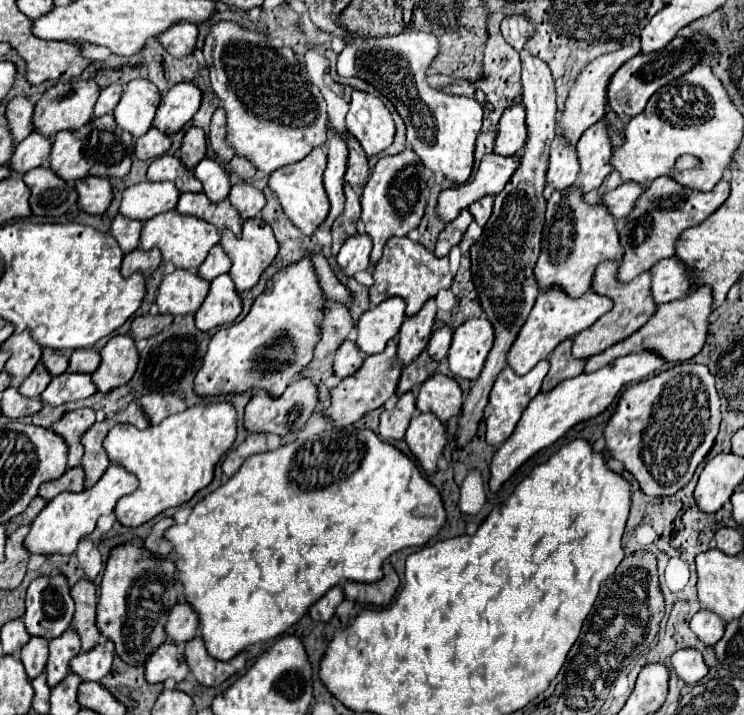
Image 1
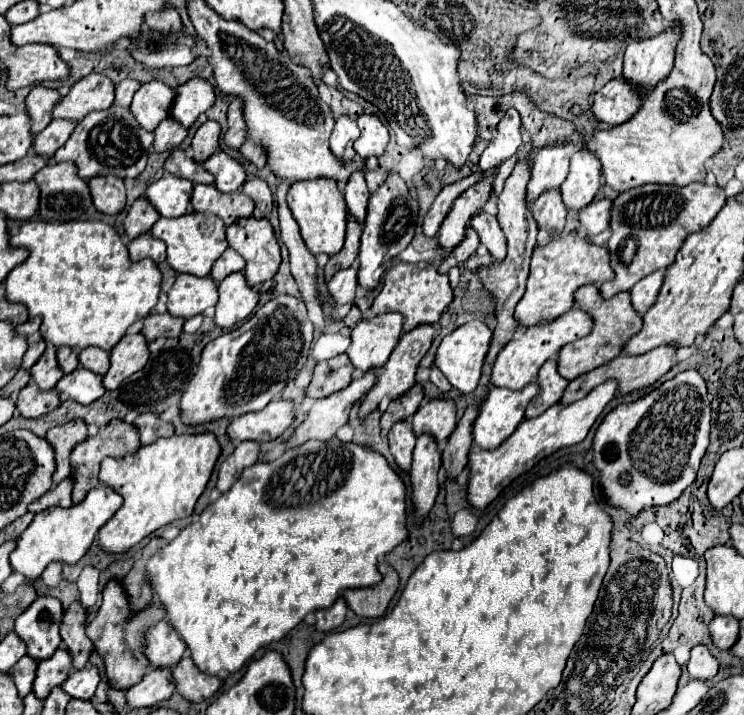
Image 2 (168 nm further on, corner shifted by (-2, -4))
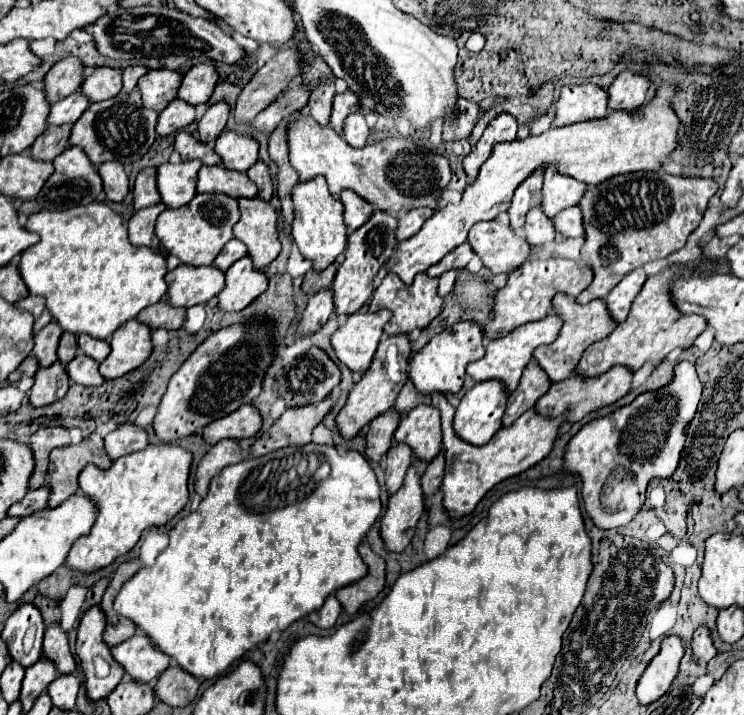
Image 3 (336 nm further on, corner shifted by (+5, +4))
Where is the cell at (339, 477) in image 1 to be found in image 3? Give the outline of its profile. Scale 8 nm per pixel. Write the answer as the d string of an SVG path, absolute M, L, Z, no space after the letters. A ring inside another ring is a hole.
M308 442L304 446L286 446L280 450L274 450L270 454L258 456L254 460L244 460L238 464L230 464L228 468L224 468L224 472L220 472L220 476L216 476L216 480L212 480L208 494L202 498L200 506L196 512L190 512L186 518L182 518L172 530L170 530L170 544L164 552L158 554L154 566L150 568L140 568L132 580L126 580L114 606L116 612L120 612L122 616L134 620L140 630L152 638L152 642L166 652L168 656L172 656L180 668L184 668L186 672L190 672L196 678L216 678L220 674L224 674L234 660L242 658L242 654L250 648L256 646L264 640L270 638L272 632L280 632L284 628L288 628L294 620L298 620L300 616L320 608L324 604L324 600L334 594L338 588L344 588L360 578L364 578L368 574L368 566L364 564L364 560L358 556L358 546L362 542L362 538L370 532L370 528L374 526L374 522L380 518L382 514L382 504L380 504L380 482L368 462L366 456L362 456L356 450L346 450L346 454L340 454L338 448L334 444L314 444Z

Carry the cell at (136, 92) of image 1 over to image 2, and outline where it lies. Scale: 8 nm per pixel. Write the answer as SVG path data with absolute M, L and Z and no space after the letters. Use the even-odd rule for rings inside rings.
M151 80L143 84L131 102L131 112L143 128L155 130L161 120L169 116L171 102L175 100L175 90L161 80Z

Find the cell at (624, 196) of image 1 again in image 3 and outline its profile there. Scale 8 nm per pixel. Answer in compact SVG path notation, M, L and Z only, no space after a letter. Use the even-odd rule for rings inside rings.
M570 206L562 210L558 216L554 216L554 228L562 232L564 236L584 236L584 224L582 224L582 212L580 206Z

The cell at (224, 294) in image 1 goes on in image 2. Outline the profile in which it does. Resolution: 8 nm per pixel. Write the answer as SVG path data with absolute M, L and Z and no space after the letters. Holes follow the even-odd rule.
M243 272L229 274L219 284L219 302L215 312L215 324L221 328L231 328L243 322L259 302L259 292L251 288Z

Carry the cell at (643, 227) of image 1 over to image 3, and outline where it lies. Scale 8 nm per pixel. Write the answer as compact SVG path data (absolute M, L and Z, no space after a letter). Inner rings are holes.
M666 172L614 176L604 184L588 188L580 200L586 228L582 262L592 268L594 280L576 300L588 304L594 298L604 298L634 268L664 260L684 248L686 238L700 224L708 200L716 190L718 184L712 178L684 178Z

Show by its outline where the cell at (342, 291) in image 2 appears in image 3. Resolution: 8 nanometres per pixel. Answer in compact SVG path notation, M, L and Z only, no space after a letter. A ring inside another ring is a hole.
M332 286L322 288L308 300L308 308L304 310L302 320L300 320L300 334L314 334L326 324L326 320L330 318L334 310L332 300L334 300Z

